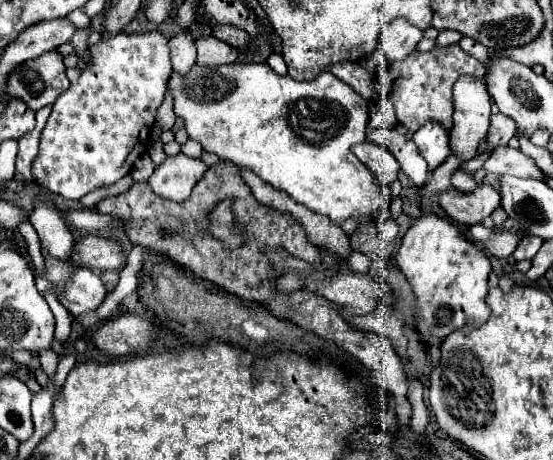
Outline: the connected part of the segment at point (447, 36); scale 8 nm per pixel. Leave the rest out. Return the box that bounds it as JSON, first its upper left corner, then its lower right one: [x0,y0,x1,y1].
[436,29,463,47]

